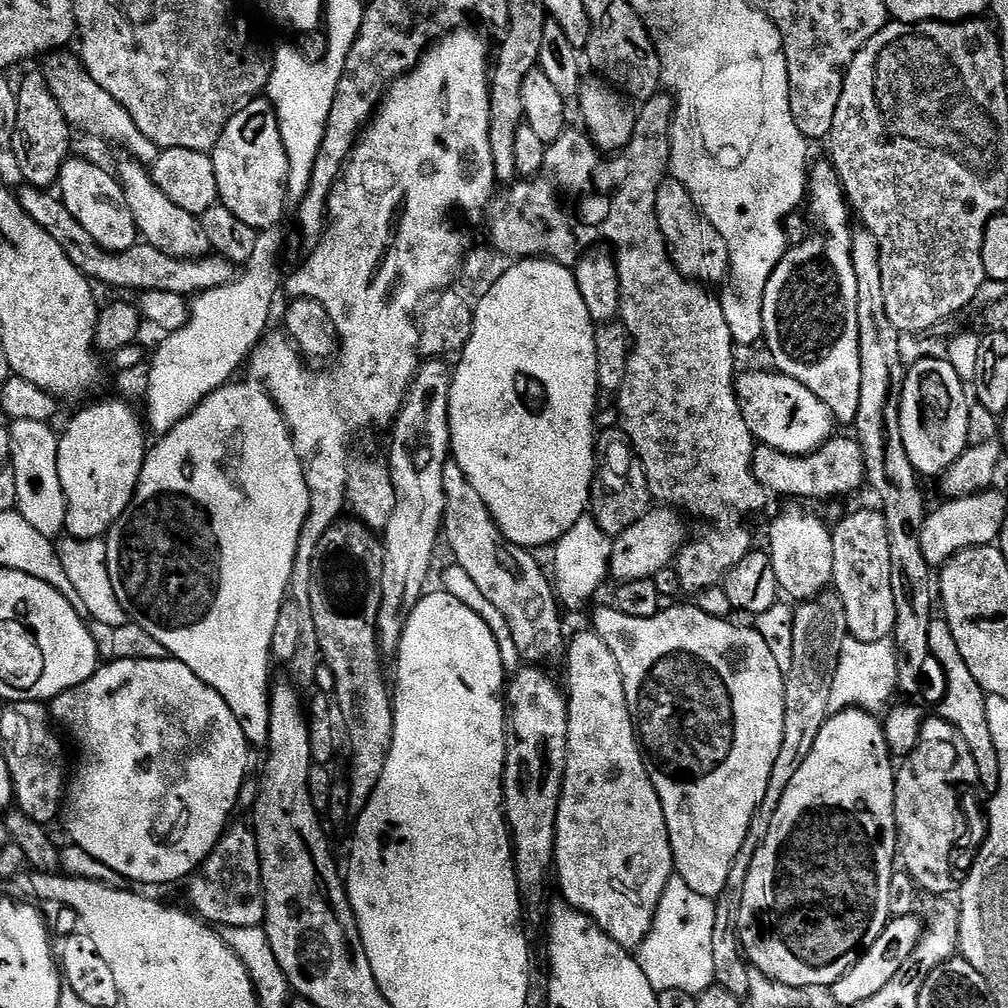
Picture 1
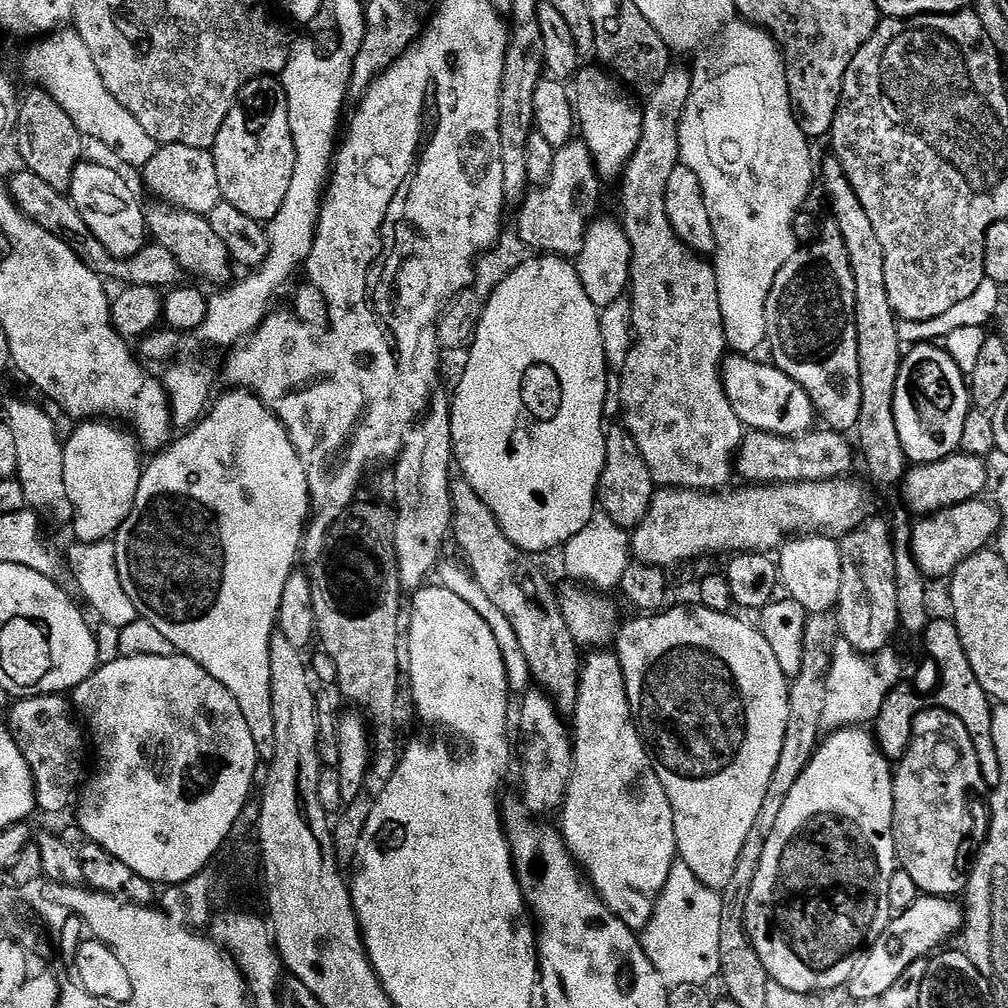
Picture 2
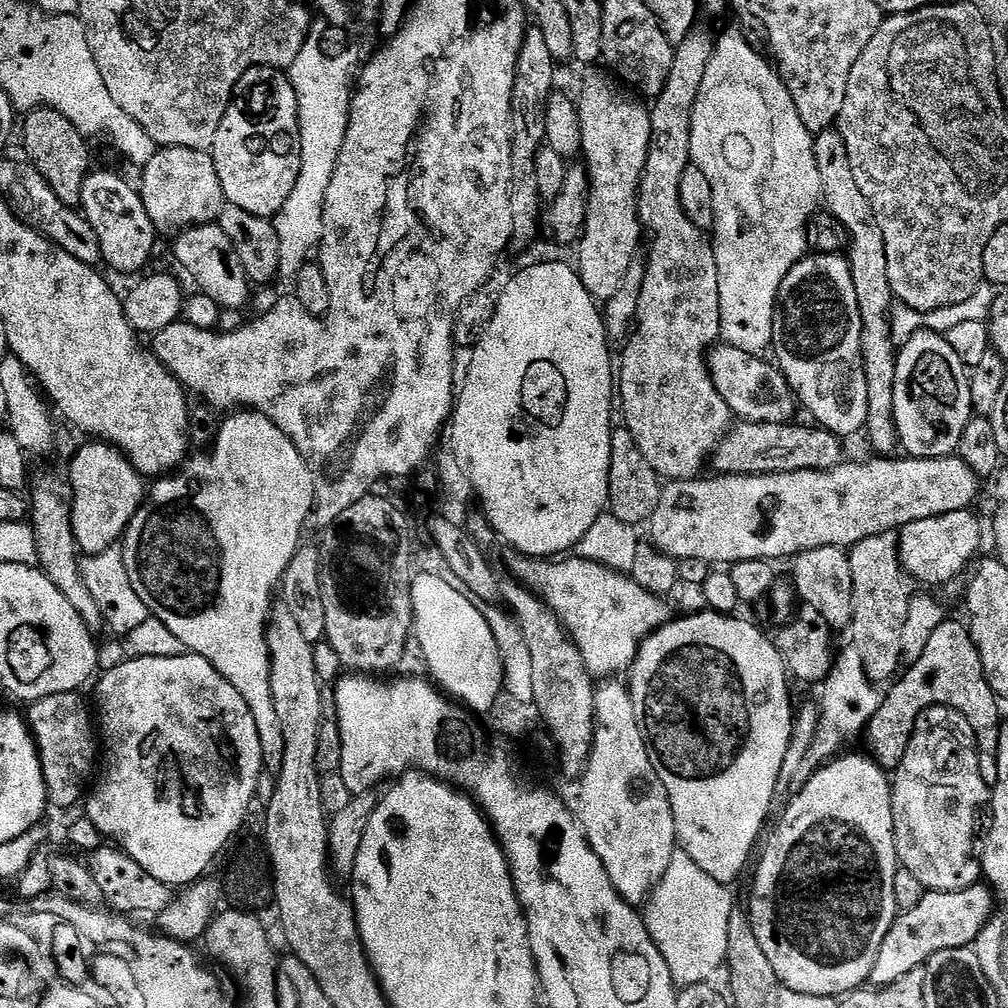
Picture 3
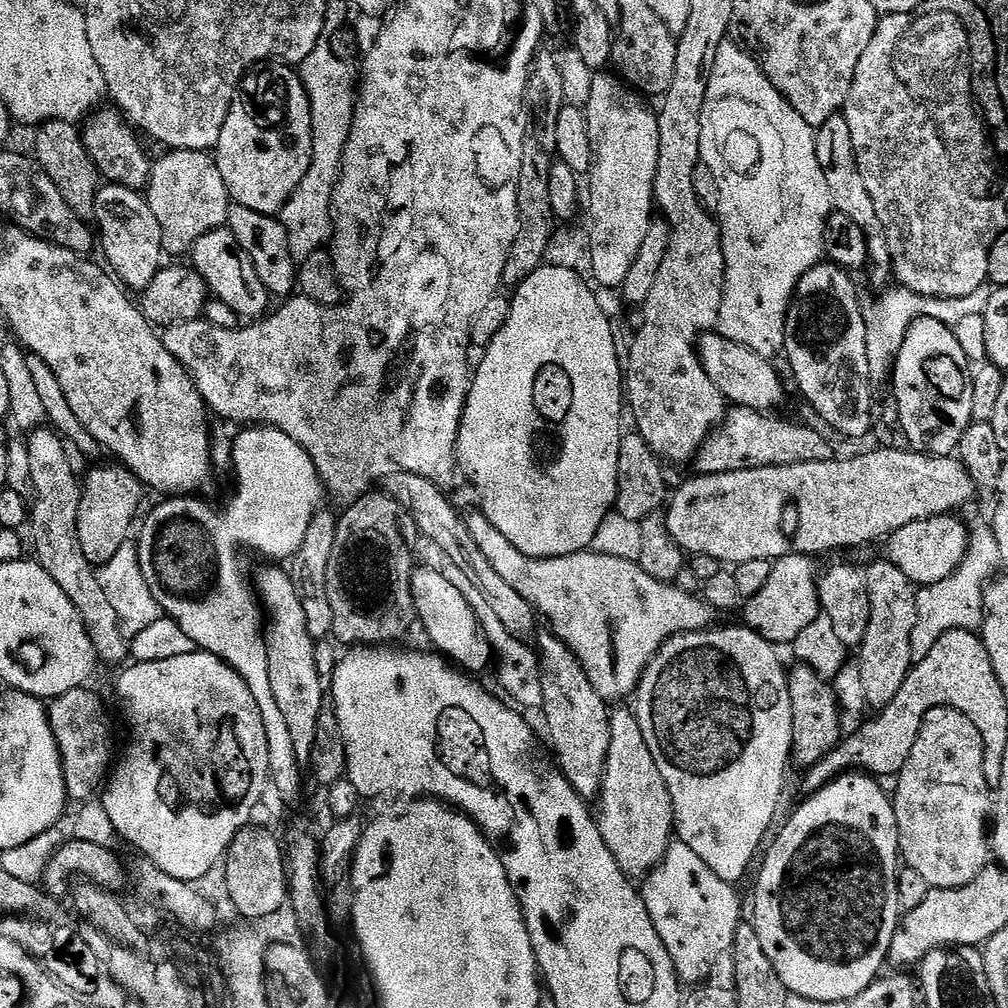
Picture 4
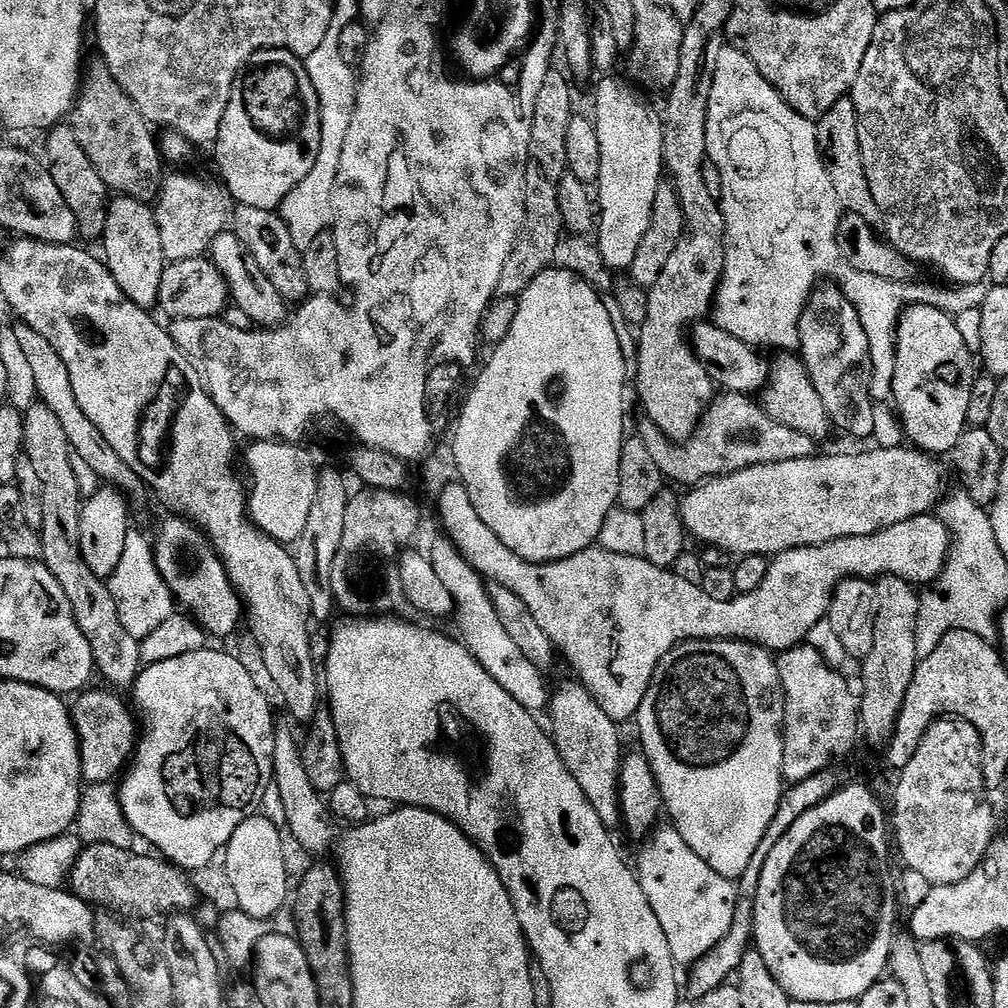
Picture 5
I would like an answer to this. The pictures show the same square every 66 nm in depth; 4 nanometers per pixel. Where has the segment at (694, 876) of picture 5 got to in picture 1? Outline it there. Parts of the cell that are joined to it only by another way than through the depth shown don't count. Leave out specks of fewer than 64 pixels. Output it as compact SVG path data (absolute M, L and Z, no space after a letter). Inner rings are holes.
M679 874L673 875L658 902L650 934L638 949L642 970L656 993L678 990L701 994L717 983L714 966L715 925L713 897L690 890Z

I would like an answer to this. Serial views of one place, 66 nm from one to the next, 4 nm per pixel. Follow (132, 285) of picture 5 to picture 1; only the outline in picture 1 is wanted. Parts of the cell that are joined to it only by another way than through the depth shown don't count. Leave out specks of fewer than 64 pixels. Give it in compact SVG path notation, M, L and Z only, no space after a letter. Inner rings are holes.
M70 158L62 166L58 181L59 199L64 201L66 210L78 218L82 230L98 242L100 248L110 253L125 252L138 243L138 233L134 214L130 214L130 206L126 206L124 190L120 186L119 179L112 176L104 168L91 164L88 160L76 160Z

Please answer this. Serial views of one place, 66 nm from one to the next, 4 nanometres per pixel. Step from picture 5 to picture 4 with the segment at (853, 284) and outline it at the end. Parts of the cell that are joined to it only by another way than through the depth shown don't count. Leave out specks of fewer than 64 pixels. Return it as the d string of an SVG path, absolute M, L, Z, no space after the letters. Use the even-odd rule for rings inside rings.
M991 283L978 286L973 294L962 298L936 299L933 296L924 296L914 293L909 288L899 284L885 289L874 304L865 305L864 315L867 326L867 361L870 362L870 374L875 385L884 385L889 381L898 353L901 352L902 342L908 333L910 325L919 317L934 318L935 321L954 328L970 318L981 317L986 306L989 305L994 288Z

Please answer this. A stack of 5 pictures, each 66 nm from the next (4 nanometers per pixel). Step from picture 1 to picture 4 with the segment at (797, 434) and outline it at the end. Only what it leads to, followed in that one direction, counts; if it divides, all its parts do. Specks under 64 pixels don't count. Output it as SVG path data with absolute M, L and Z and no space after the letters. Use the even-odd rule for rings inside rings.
M716 330L705 332L700 337L698 351L700 363L703 364L710 382L718 386L729 405L771 413L783 402L784 384L772 365L775 363L769 357L754 354L754 350L738 346L738 342L730 342L730 338L720 335Z

